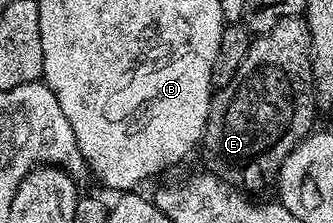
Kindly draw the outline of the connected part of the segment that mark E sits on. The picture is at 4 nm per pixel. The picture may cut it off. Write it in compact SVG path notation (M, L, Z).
M303 17L281 19L273 31L260 33L252 40L245 59L241 59L241 67L237 67L237 75L233 75L229 84L212 96L201 142L201 153L203 149L203 157L207 160L206 168L239 191L251 195L262 194L259 192L278 178L284 159L312 132L315 113L317 98L311 70L309 27Z

